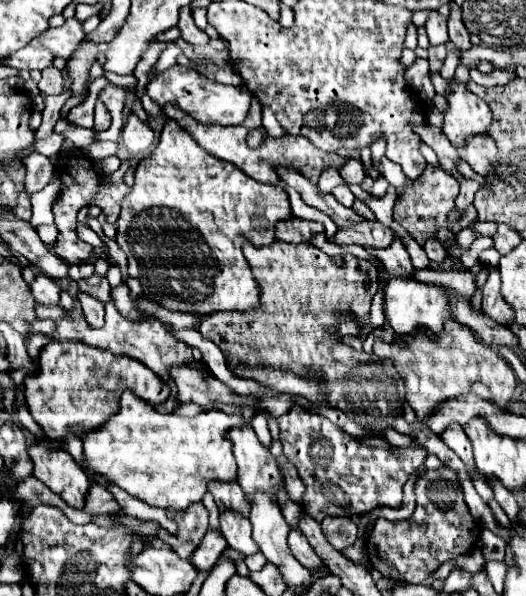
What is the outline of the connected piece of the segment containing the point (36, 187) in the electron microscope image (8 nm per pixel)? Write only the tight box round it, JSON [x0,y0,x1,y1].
[23,157,55,195]

